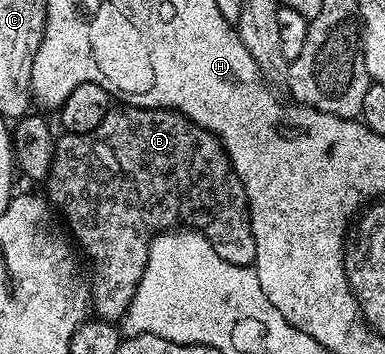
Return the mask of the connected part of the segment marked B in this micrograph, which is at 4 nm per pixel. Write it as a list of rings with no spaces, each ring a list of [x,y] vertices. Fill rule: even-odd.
[[[120,105],[111,109],[93,132],[60,133],[55,143],[53,164],[45,179],[46,186],[46,197],[61,218],[63,213],[62,221],[70,237],[85,258],[87,253],[91,310],[96,319],[105,322],[115,324],[127,315],[156,234],[176,228],[194,228],[207,237],[213,252],[217,252],[221,260],[229,260],[229,264],[251,266],[257,256],[247,197],[227,153],[215,135],[177,110],[146,110],[143,106]]]

